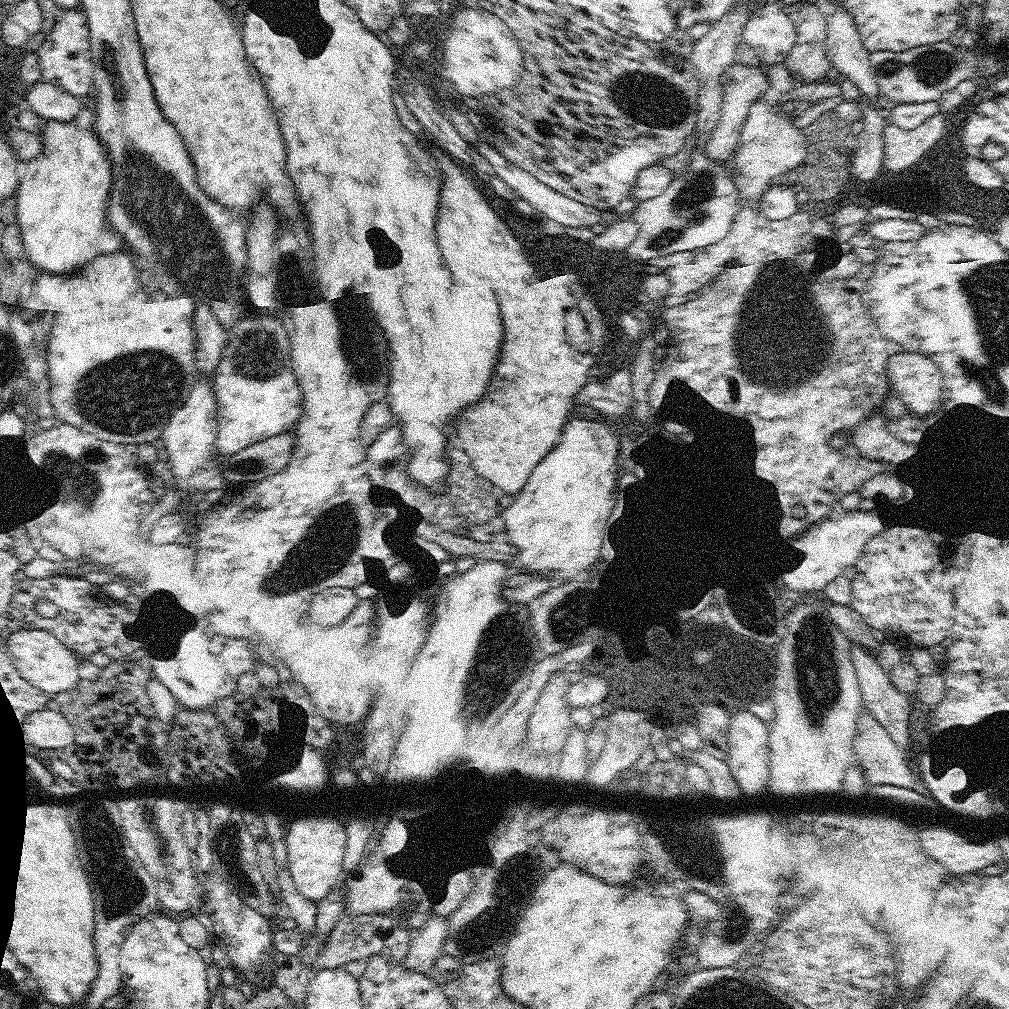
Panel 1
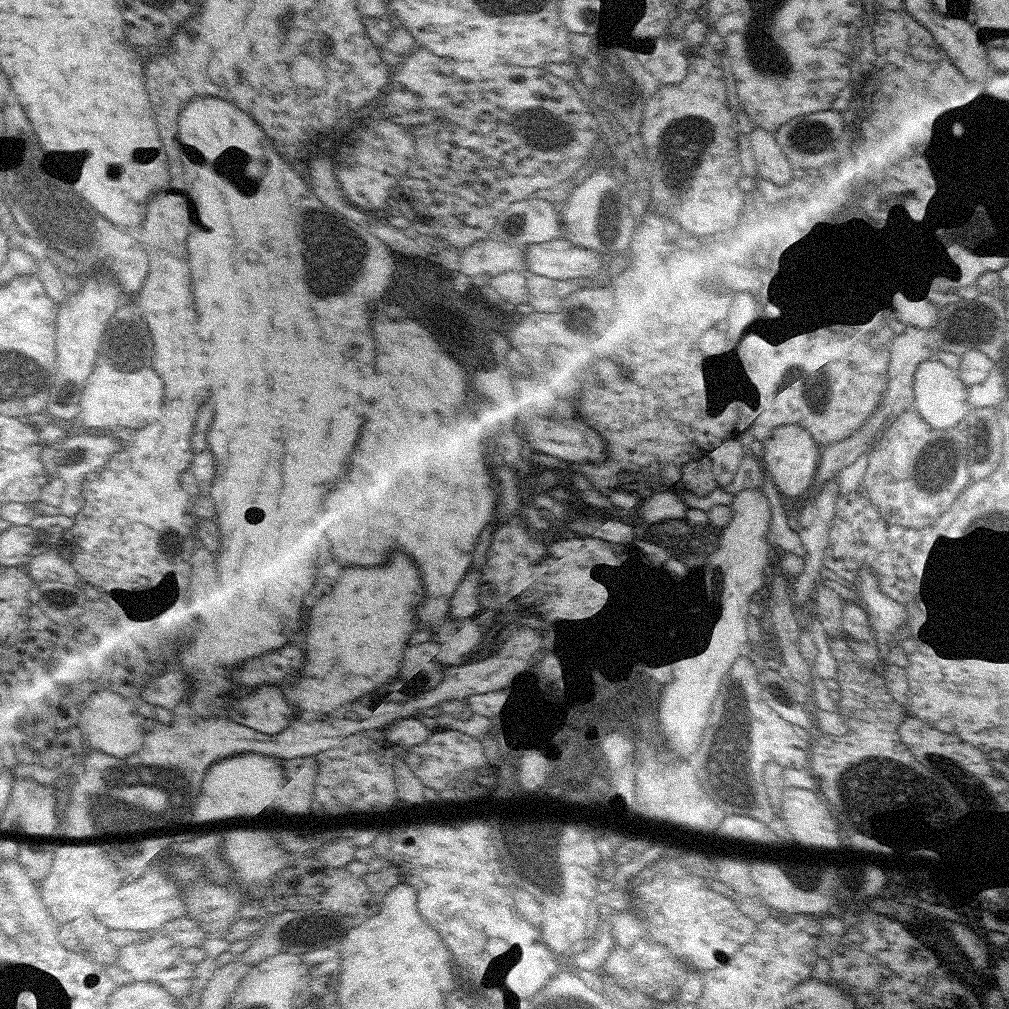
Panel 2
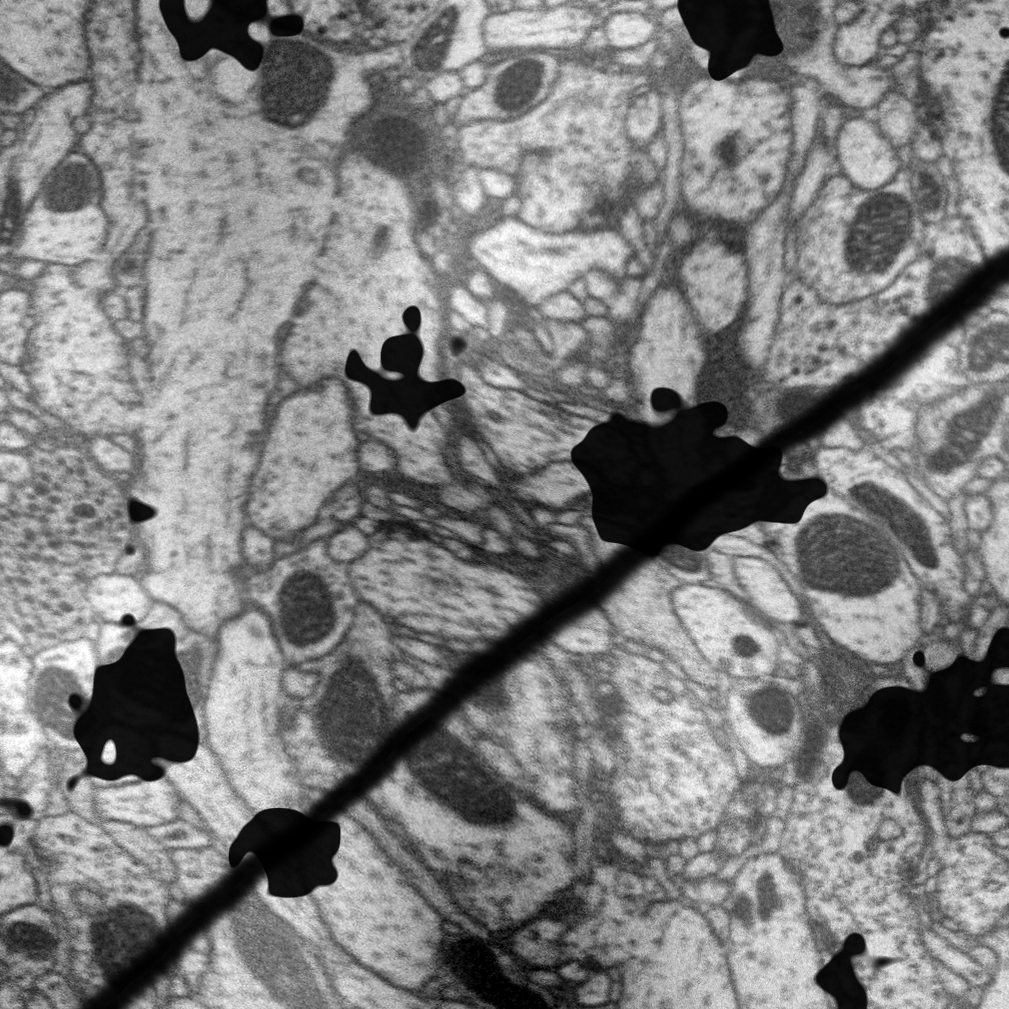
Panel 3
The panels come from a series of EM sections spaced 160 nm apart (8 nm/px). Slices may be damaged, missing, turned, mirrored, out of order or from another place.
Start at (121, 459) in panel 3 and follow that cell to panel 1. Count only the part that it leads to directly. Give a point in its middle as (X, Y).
(332, 606)

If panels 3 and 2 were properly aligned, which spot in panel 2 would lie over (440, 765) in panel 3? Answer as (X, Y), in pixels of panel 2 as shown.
(475, 900)

